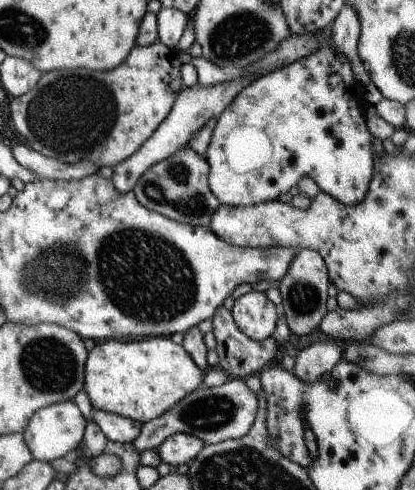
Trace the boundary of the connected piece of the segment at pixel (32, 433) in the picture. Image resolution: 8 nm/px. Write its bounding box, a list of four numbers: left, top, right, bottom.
[23,400,87,464]

